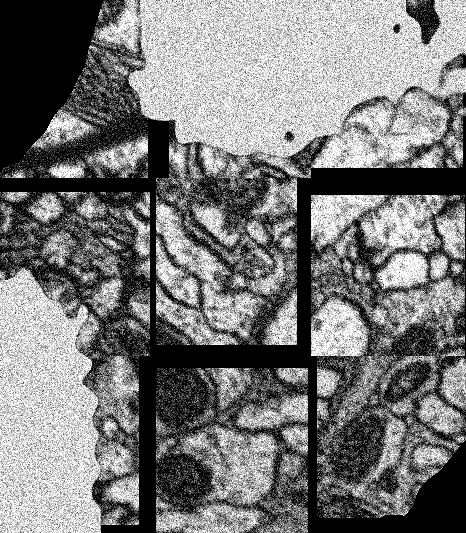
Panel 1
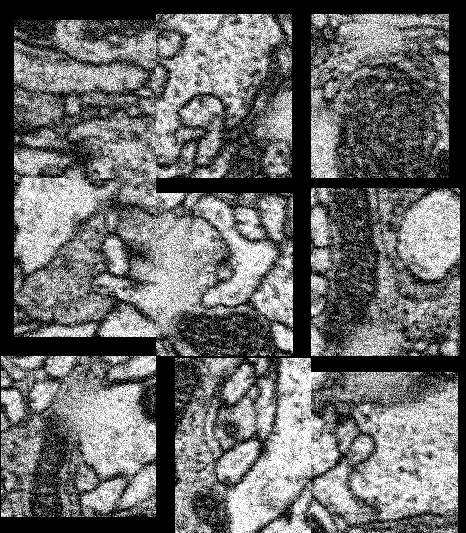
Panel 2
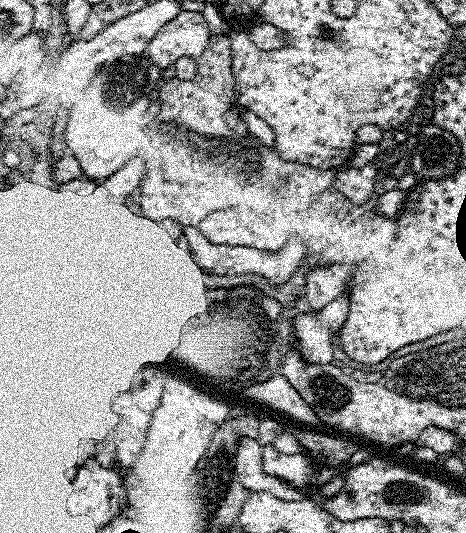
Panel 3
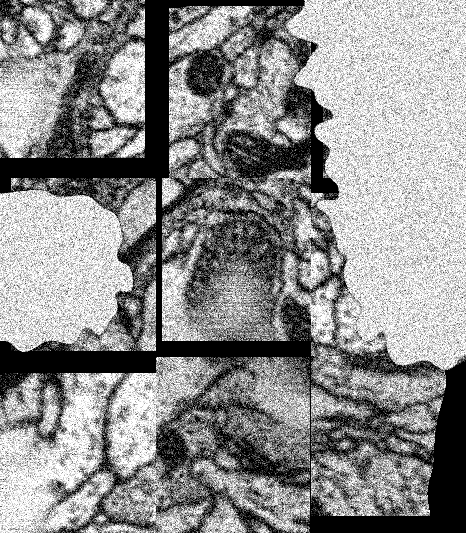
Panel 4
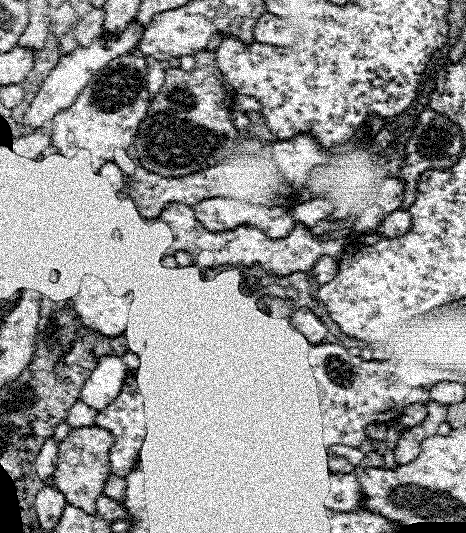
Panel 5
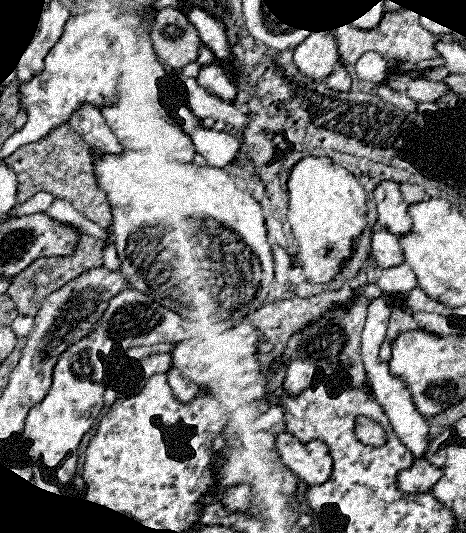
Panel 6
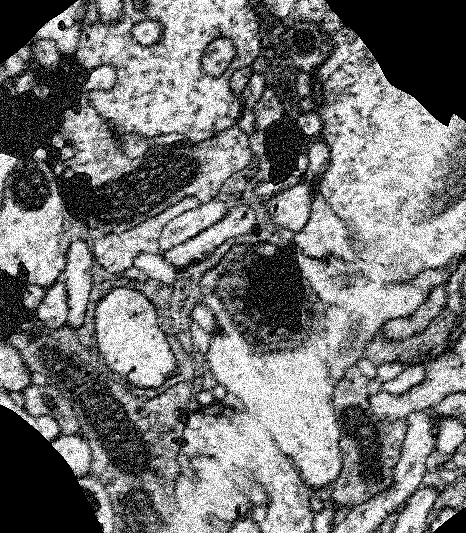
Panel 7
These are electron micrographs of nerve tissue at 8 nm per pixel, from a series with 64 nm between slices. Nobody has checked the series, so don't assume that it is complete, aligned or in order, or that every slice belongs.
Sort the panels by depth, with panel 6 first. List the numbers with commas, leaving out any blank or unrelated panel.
6, 2, 4, 7, 3, 1, 5

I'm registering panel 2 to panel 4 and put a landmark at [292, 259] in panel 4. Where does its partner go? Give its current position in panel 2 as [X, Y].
[441, 117]

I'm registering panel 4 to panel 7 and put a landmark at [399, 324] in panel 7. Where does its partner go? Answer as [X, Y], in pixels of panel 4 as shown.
[273, 425]

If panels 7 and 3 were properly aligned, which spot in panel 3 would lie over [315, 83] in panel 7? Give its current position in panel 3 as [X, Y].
[417, 188]

